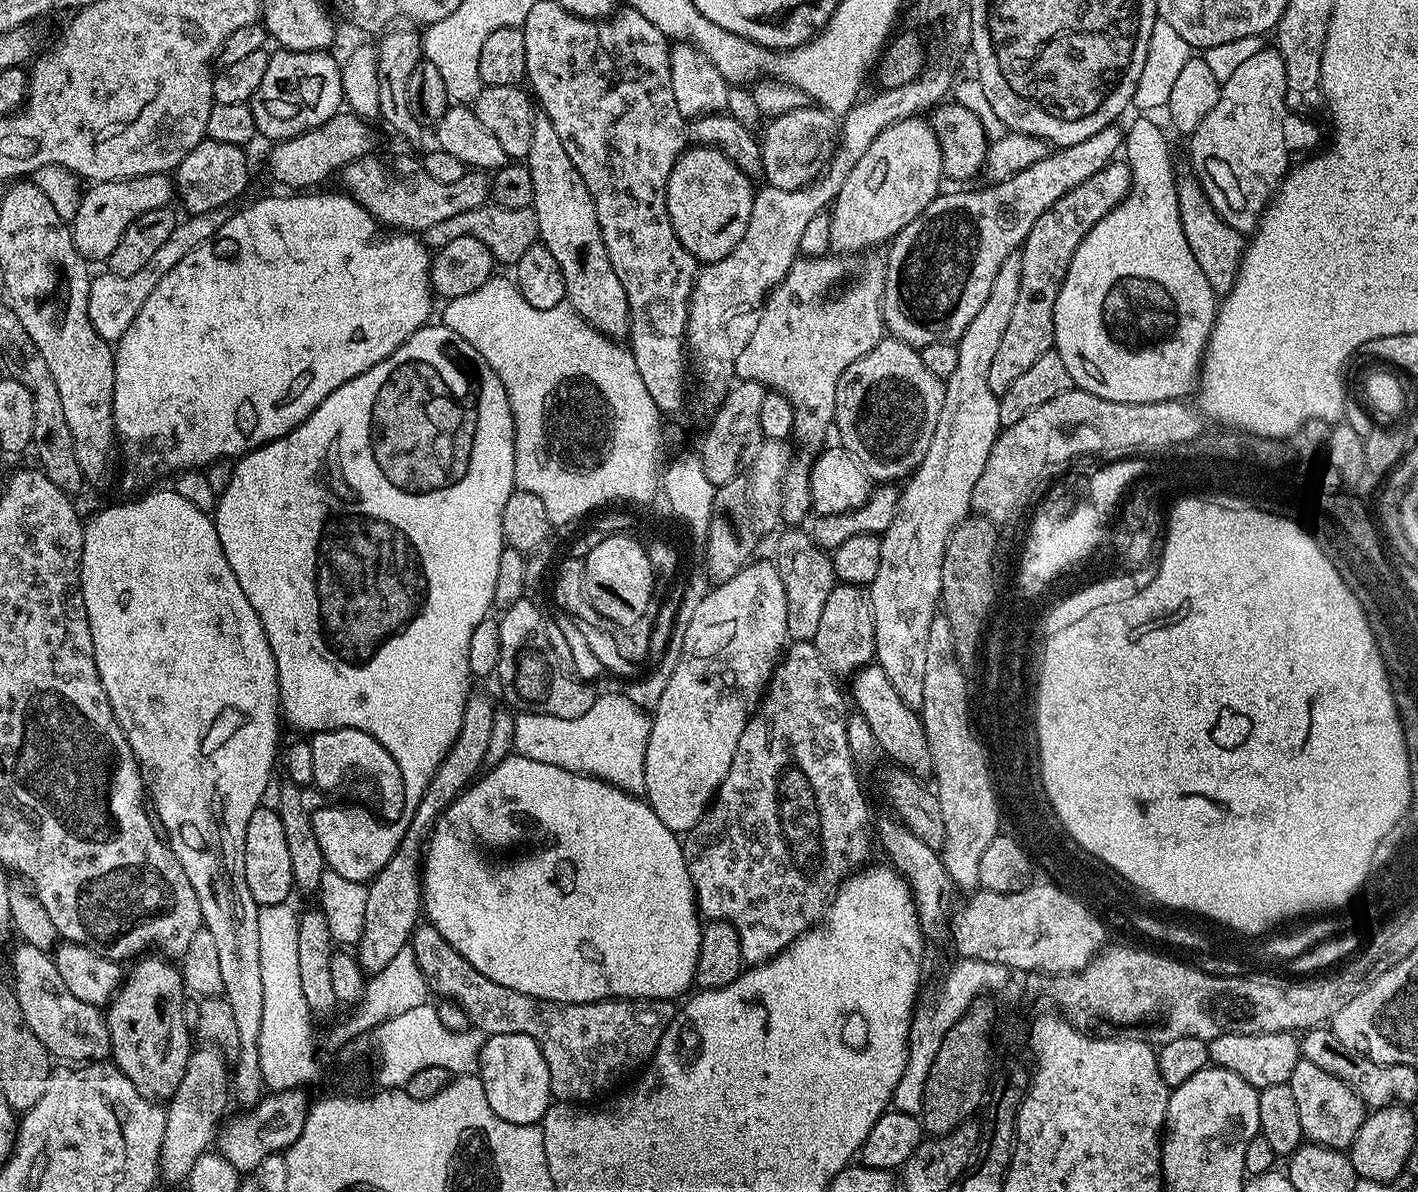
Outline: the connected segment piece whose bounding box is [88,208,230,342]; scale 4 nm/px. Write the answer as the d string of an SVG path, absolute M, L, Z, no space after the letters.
M219 208L218 210L210 210L206 214L188 216L177 223L174 234L170 234L170 238L166 238L166 243L151 256L146 262L146 266L142 266L142 270L129 276L93 275L90 298L88 299L88 313L94 330L103 340L123 341L124 335L131 329L134 318L140 316L142 302L146 302L150 298L150 294L155 292L158 285L164 283L165 278L170 276L183 260L188 259L190 253L196 252L198 246L209 243L212 237L227 225L229 219L228 208Z

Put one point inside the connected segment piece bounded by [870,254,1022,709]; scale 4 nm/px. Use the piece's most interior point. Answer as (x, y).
(905, 594)

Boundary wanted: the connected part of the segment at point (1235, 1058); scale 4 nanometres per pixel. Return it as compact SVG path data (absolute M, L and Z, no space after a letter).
M1227 1032L1218 1038L1207 1041L1209 1061L1217 1068L1225 1068L1238 1078L1250 1082L1250 1086L1262 1089L1266 1086L1286 1084L1290 1074L1294 1074L1294 1066L1302 1058L1300 1042L1290 1032L1259 1032L1258 1034L1238 1034Z

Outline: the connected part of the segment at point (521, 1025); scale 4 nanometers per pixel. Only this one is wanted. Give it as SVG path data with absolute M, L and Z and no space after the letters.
M420 922L411 931L410 947L422 974L426 978L428 988L444 996L445 1001L459 1004L460 1009L468 1015L469 1025L473 1029L503 1030L528 1034L541 1047L542 1055L550 1072L550 1090L553 1097L560 1102L592 1102L599 1092L612 1088L623 1076L632 1071L643 1069L656 1053L662 1034L666 1034L666 1026L676 1016L677 1005L671 1000L599 1000L589 1004L556 1004L553 1000L539 1000L533 996L522 994L518 990L510 990L506 986L498 986L486 974L478 974L433 924Z

